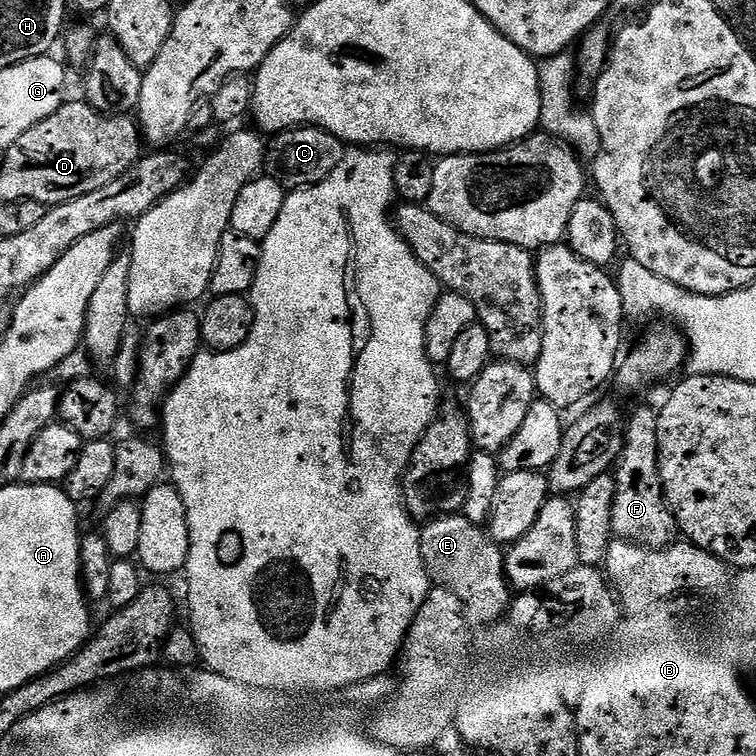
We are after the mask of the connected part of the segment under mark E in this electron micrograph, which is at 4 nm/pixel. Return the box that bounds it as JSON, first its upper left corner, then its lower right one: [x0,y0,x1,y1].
[420,514,514,625]

